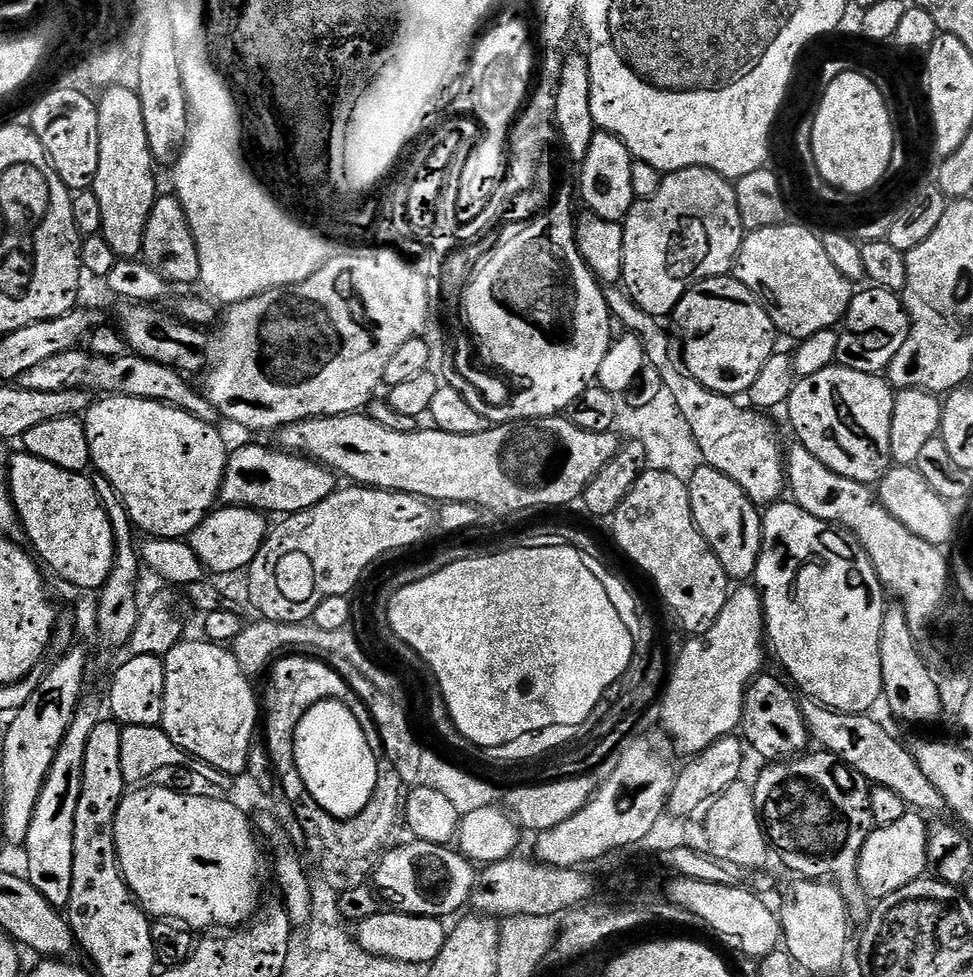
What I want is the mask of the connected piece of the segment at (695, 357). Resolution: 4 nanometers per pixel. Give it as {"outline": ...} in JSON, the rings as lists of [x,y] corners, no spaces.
{"outline":[[[732,274],[695,281],[676,301],[675,320],[675,331],[684,343],[685,365],[689,373],[702,386],[719,395],[736,398],[739,392],[740,395],[747,393],[748,388],[754,386],[754,378],[758,378],[762,366],[766,366],[766,362],[770,362],[770,358],[778,351],[778,333],[767,308],[760,297],[755,296]]]}

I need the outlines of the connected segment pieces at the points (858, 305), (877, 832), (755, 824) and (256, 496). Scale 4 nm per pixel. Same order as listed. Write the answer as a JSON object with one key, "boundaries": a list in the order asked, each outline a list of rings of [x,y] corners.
{"boundaries":[[[[868,286],[865,292],[857,291],[852,297],[846,317],[846,330],[840,332],[840,342],[836,351],[836,364],[841,368],[859,372],[883,373],[906,346],[908,337],[908,310],[897,293]]],[[[908,810],[904,817],[893,824],[873,827],[860,851],[860,865],[856,871],[856,879],[860,881],[861,889],[867,895],[869,892],[875,898],[889,896],[902,890],[902,886],[921,879],[929,871],[929,825],[929,821],[921,813]]],[[[741,778],[726,786],[719,796],[707,805],[708,813],[702,816],[702,823],[708,828],[708,840],[712,840],[712,848],[720,852],[720,860],[734,862],[739,868],[753,869],[764,866],[770,853],[767,836],[764,835],[764,826],[756,811],[756,793],[753,785]]],[[[248,444],[229,455],[218,500],[224,506],[255,508],[257,512],[265,514],[291,514],[318,506],[318,502],[337,491],[336,480],[337,473],[317,460],[276,446],[263,448],[260,444]]]]}

